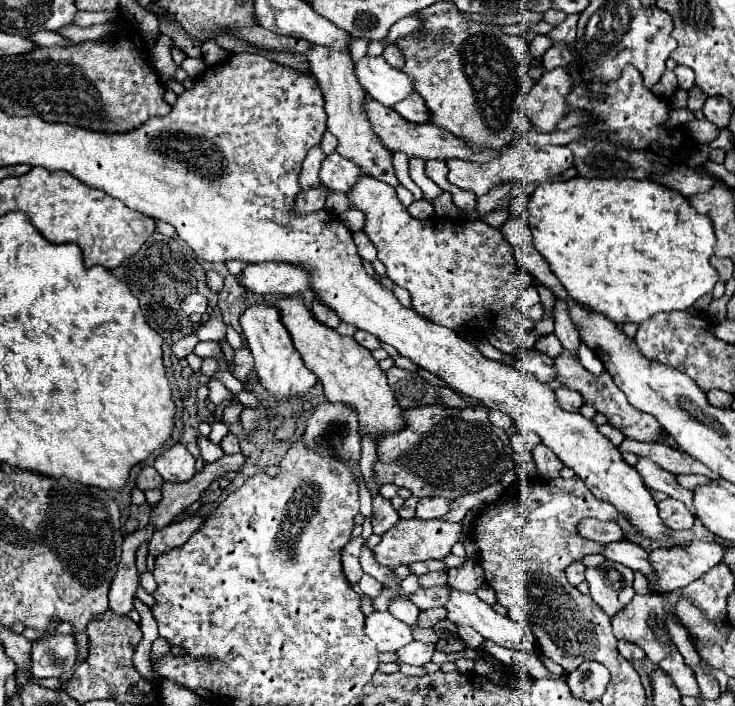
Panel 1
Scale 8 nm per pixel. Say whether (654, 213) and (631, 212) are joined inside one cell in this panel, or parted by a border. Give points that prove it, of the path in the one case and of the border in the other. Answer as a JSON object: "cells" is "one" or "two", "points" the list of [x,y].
{"cells":"one","points":[[642,212]]}

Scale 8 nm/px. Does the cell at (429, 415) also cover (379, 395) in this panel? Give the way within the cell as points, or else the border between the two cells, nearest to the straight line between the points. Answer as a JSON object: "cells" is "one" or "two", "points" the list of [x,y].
{"cells":"two","points":[[376,440],[379,439],[379,437],[389,434],[390,432],[397,432],[398,430],[401,430],[404,427],[404,421],[402,418],[403,411]]}

